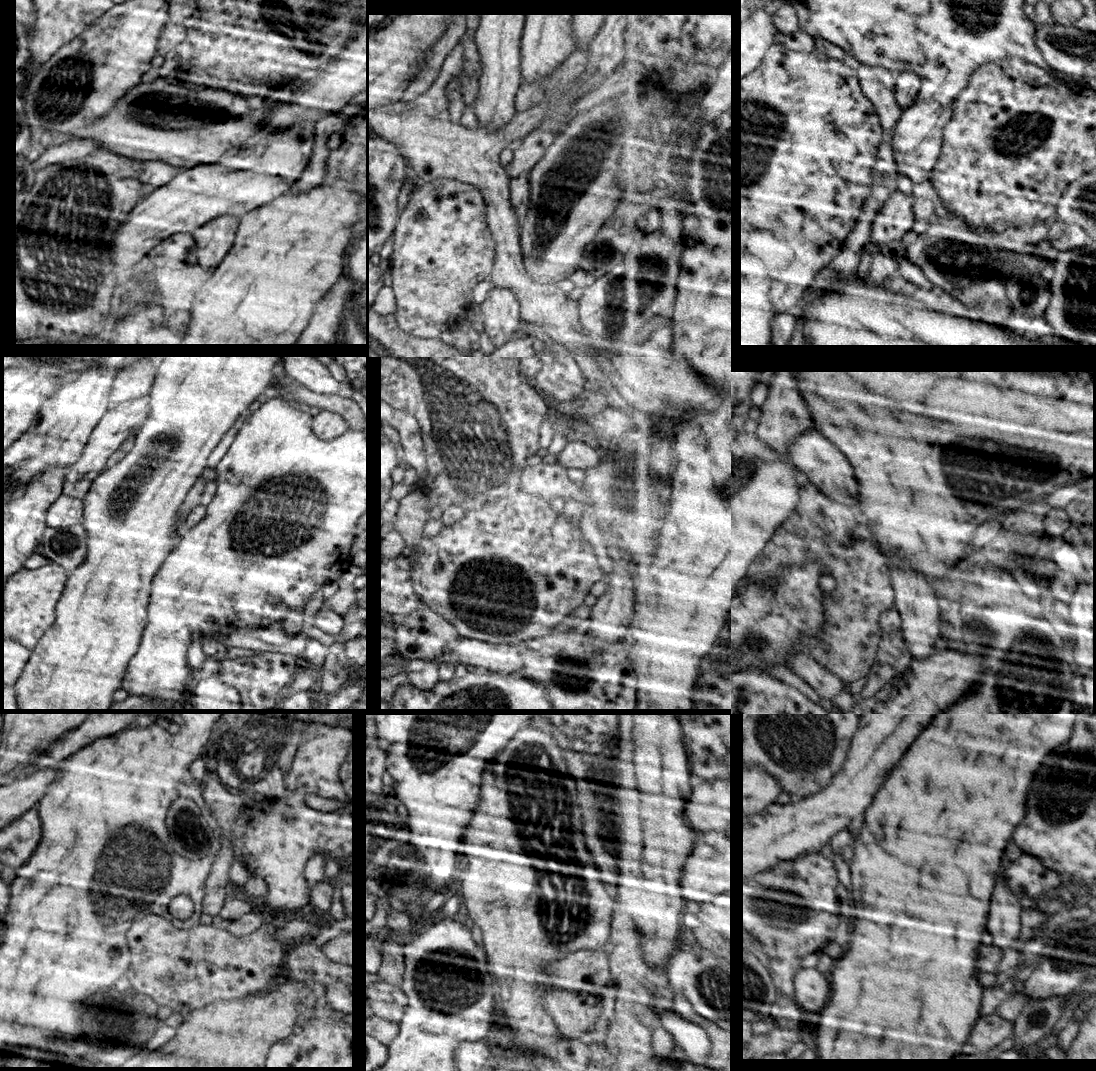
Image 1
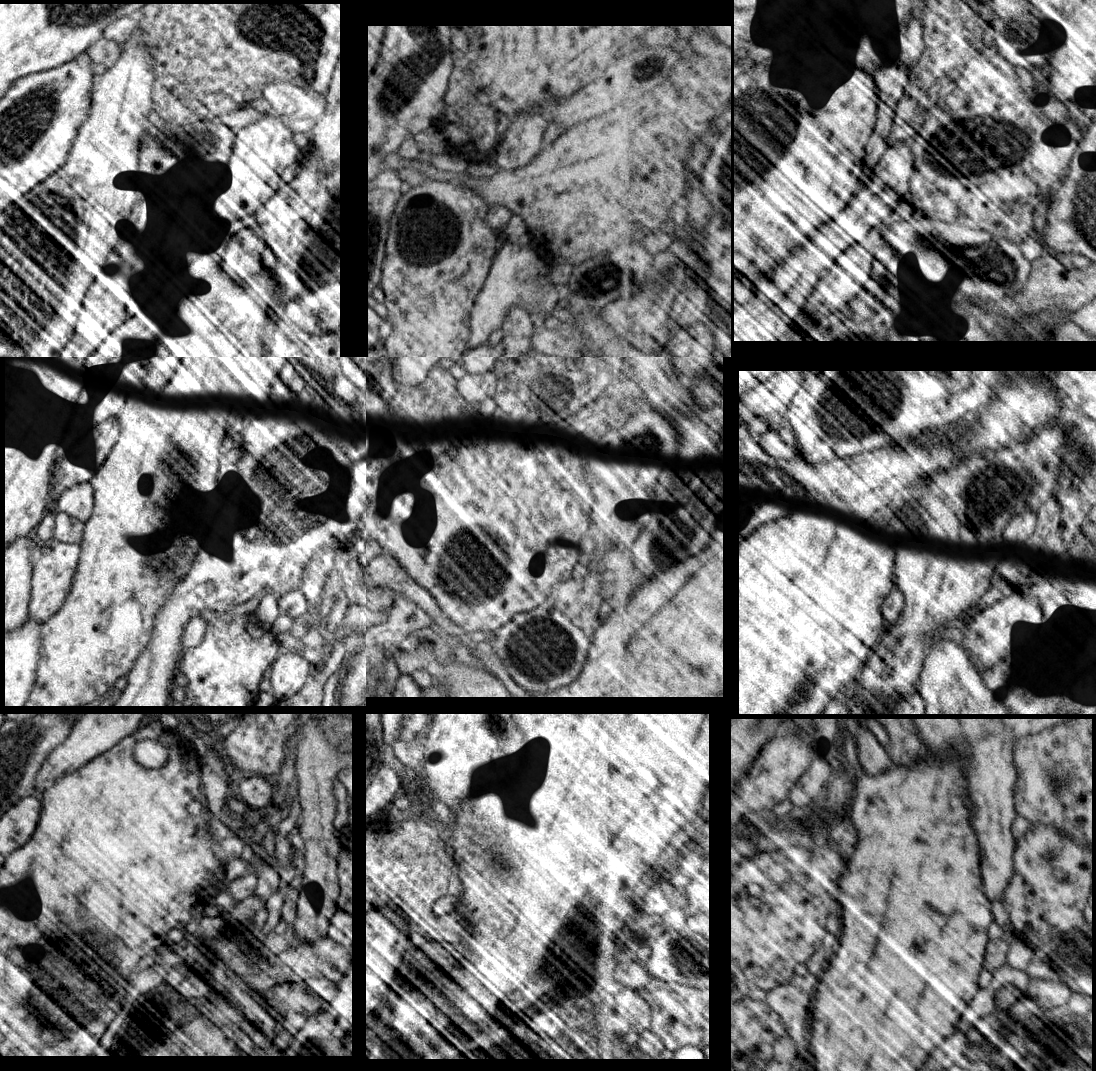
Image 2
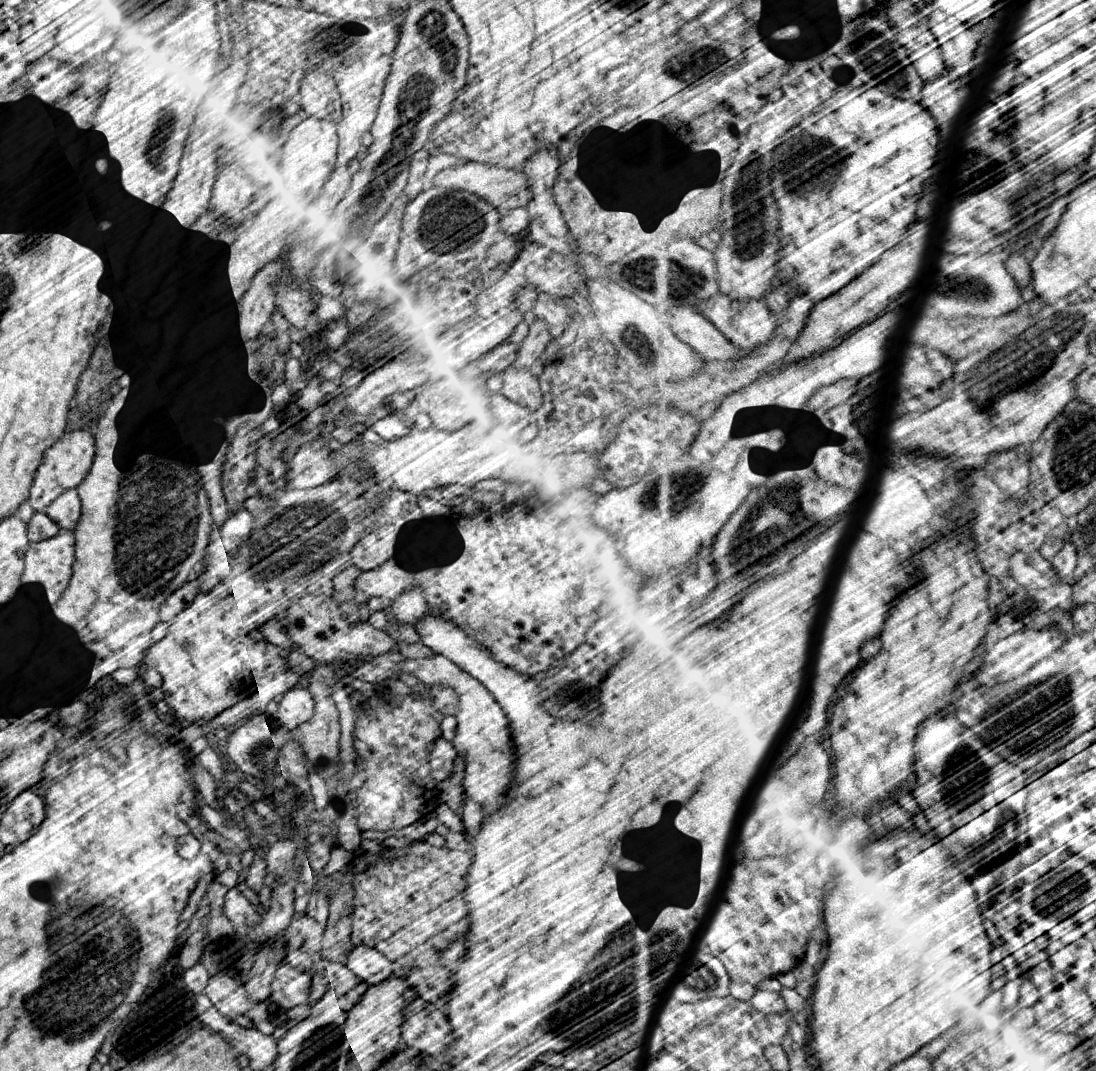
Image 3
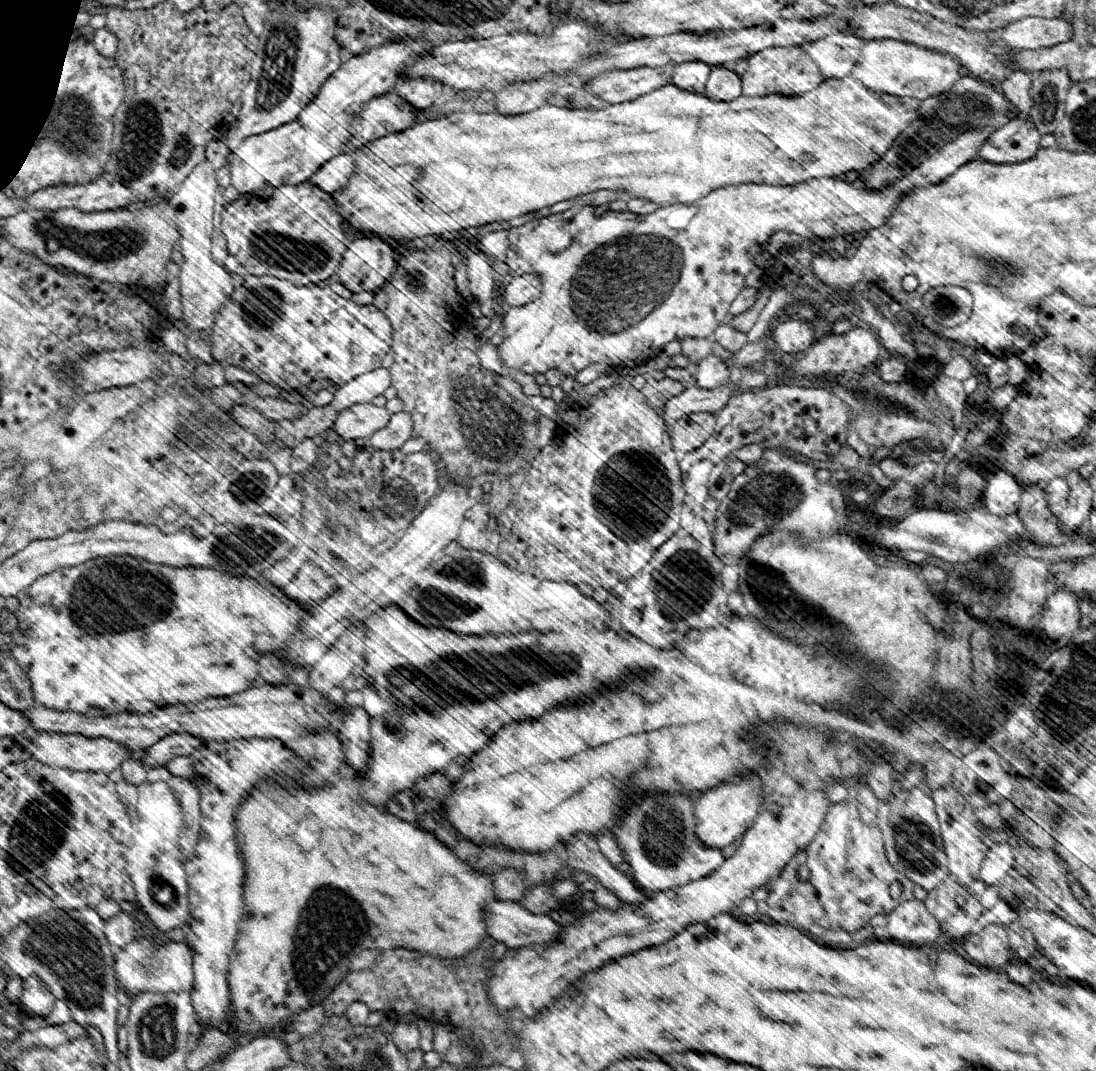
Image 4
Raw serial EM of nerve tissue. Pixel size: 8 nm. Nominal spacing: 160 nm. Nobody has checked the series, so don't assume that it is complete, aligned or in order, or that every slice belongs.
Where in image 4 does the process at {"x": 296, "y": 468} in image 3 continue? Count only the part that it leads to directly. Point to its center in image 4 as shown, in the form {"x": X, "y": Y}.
{"x": 522, "y": 288}

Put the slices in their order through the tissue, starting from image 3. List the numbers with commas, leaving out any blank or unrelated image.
3, 2, 4, 1

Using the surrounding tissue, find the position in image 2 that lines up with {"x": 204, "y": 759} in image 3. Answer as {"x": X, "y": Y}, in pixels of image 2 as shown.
{"x": 199, "y": 763}

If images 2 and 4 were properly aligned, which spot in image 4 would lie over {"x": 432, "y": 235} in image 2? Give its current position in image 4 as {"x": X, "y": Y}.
{"x": 264, "y": 316}

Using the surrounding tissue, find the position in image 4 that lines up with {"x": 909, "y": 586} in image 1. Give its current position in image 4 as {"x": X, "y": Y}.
{"x": 463, "y": 892}

